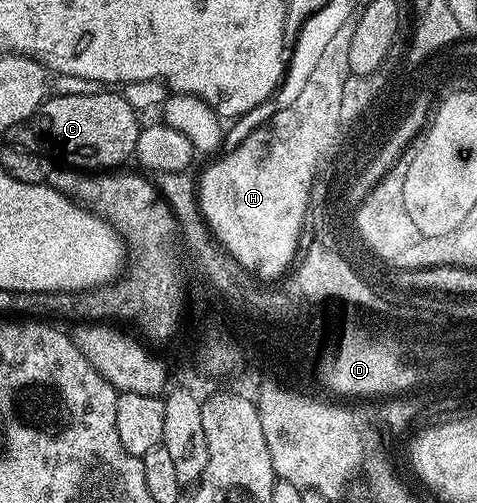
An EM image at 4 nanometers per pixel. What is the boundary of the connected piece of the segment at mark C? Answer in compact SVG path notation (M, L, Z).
M103 90L98 94L49 95L36 111L34 125L41 142L46 146L44 148L53 157L61 156L65 165L81 170L116 170L127 165L124 164L127 160L133 159L142 127L141 121L136 120L139 120L138 113L119 91Z

